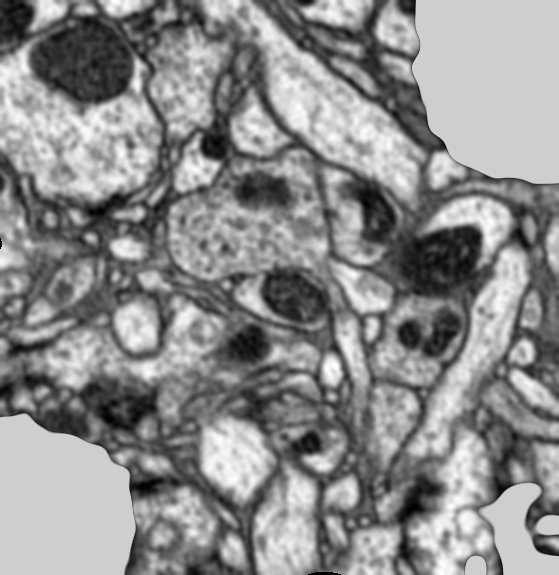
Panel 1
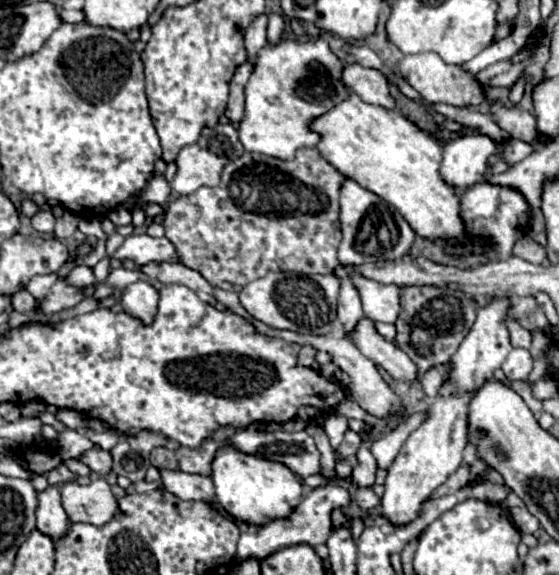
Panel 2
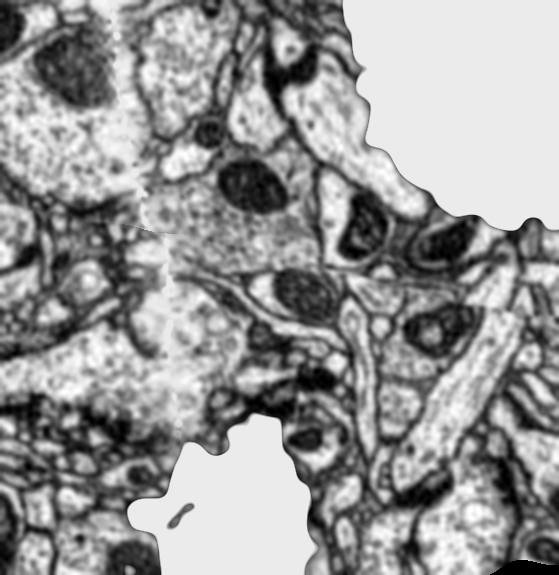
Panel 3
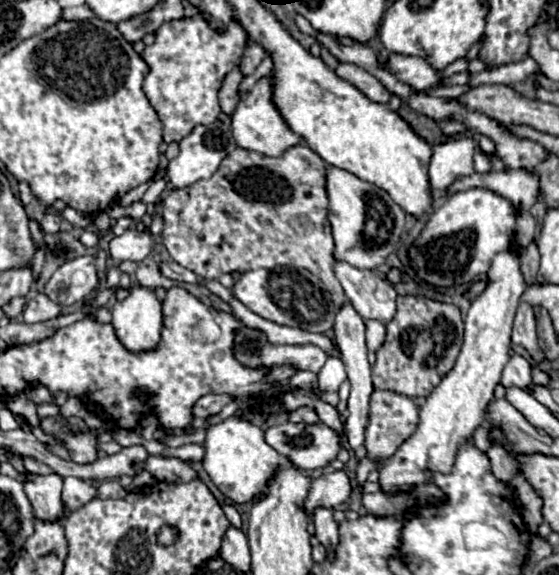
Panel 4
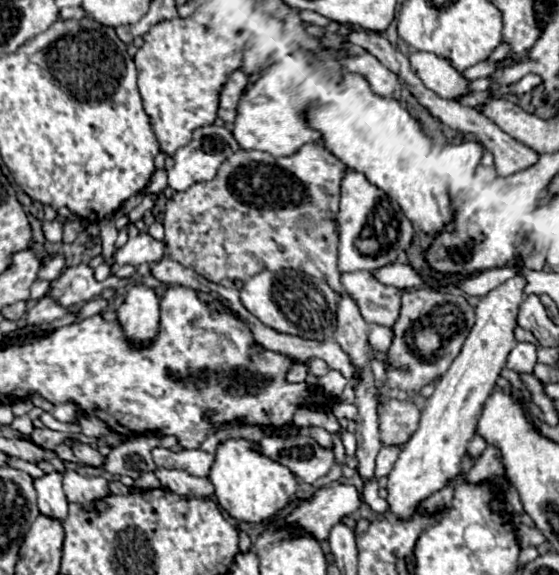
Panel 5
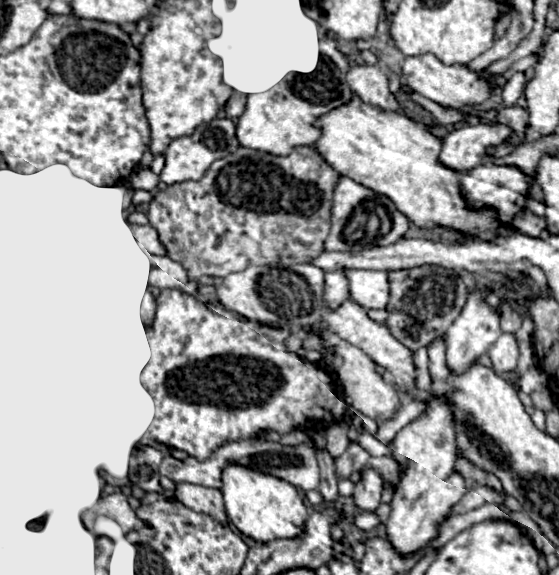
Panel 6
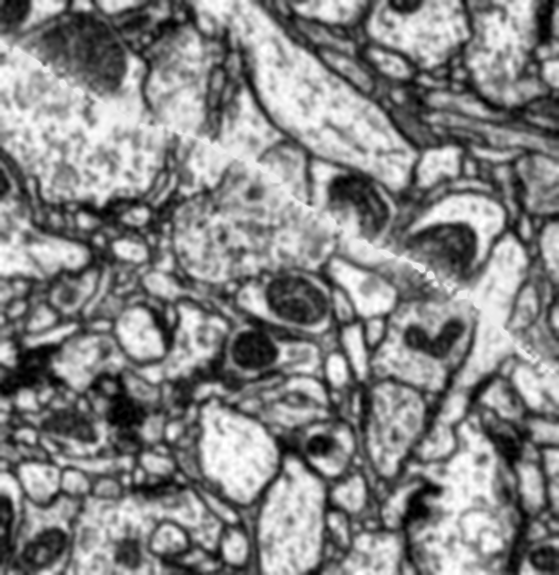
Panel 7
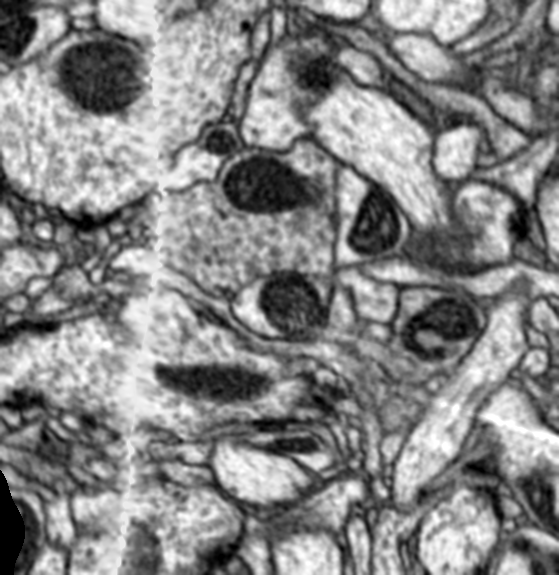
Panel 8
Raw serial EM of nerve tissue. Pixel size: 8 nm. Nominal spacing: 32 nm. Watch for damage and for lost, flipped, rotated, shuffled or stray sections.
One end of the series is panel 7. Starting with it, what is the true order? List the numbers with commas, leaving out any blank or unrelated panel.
7, 1, 4, 3, 5, 8, 2, 6

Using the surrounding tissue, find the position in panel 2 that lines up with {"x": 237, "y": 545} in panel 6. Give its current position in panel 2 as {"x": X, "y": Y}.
{"x": 230, "y": 532}

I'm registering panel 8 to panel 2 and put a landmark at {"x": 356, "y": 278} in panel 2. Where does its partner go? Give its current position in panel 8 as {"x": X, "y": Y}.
{"x": 352, "y": 277}

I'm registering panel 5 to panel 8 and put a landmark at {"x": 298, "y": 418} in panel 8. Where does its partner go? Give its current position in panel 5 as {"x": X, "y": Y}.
{"x": 301, "y": 424}

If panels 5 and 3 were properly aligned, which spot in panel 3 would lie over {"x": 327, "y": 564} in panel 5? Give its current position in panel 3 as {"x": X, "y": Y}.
{"x": 332, "y": 559}

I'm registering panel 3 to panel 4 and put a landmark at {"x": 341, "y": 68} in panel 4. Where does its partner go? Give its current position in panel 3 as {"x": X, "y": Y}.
{"x": 323, "y": 34}

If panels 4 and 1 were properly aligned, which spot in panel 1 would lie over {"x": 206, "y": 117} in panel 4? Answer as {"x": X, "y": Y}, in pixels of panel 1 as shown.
{"x": 205, "y": 122}

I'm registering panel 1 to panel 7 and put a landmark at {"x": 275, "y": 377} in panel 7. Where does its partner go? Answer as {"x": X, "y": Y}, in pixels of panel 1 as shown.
{"x": 270, "y": 374}

